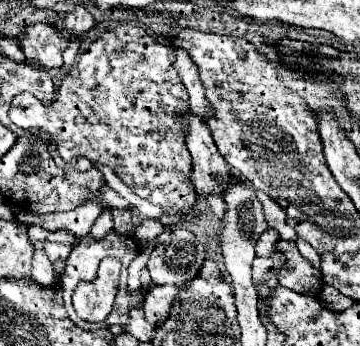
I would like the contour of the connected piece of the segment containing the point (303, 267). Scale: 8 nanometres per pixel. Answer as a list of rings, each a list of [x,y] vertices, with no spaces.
[[[280,240],[276,246],[286,256],[286,264],[284,264],[284,268],[280,270],[280,276],[278,276],[280,284],[284,288],[298,292],[298,294],[316,296],[320,286],[322,286],[318,270],[314,270],[312,264],[306,258],[302,258],[302,254],[298,252],[294,242]]]

